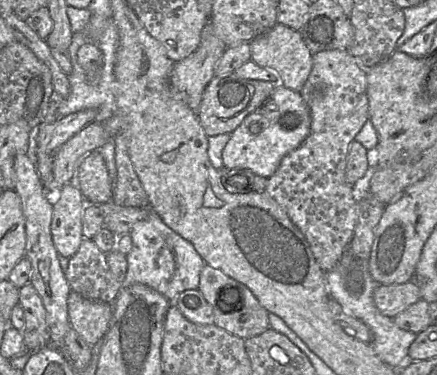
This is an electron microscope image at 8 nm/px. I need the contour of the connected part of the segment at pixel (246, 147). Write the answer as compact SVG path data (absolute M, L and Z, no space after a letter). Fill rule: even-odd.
M279 84L272 93L274 106L269 107L268 117L260 116L256 109L231 133L222 151L223 168L247 169L257 176L270 178L283 157L298 148L307 138L311 117L305 101L300 92Z

